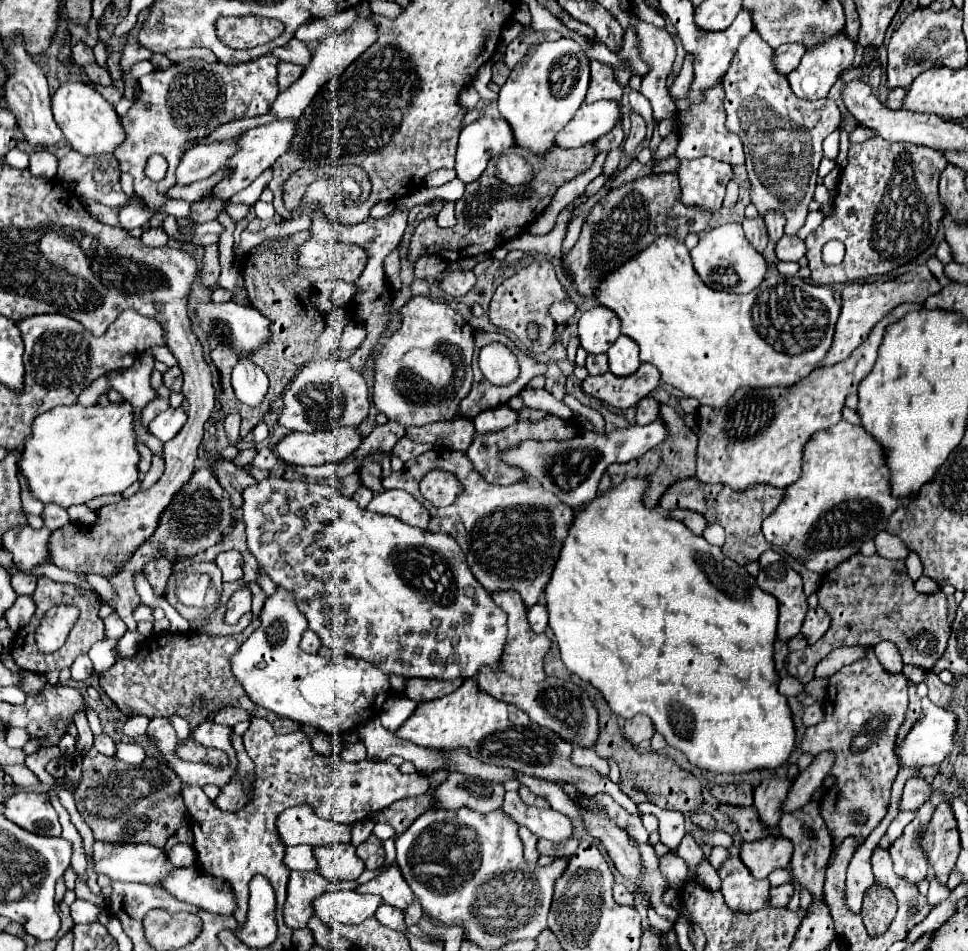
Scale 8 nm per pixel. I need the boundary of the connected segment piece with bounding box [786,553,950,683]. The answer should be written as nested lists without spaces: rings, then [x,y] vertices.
[[[856,553],[824,575],[818,589],[818,607],[830,615],[830,629],[816,645],[792,651],[786,657],[788,675],[800,679],[802,683],[808,683],[814,677],[816,665],[836,647],[868,647],[884,639],[898,647],[904,663],[930,671],[942,657],[950,637],[946,595],[942,591],[936,595],[918,593],[912,579],[906,575],[904,561],[890,561],[880,555],[864,557],[862,553]]]

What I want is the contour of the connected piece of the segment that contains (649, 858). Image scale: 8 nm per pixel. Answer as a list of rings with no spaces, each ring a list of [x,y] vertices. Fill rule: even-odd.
[[[628,835],[630,843],[636,845],[640,851],[642,857],[642,872],[643,872],[643,884],[650,889],[650,900],[653,908],[657,914],[661,917],[676,920],[678,913],[674,909],[667,906],[662,899],[662,895],[669,888],[680,891],[680,887],[671,886],[669,882],[662,876],[658,869],[658,859],[654,853],[654,849],[648,843],[638,843],[633,837]]]

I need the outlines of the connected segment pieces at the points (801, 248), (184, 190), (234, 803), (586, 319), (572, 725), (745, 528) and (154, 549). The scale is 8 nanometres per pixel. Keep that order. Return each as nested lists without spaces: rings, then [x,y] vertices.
[[[784,235],[784,237],[776,243],[774,253],[776,253],[778,261],[798,261],[798,259],[802,259],[804,253],[806,253],[806,245],[804,245],[804,241],[798,239],[798,237],[788,237],[788,235]]]
[[[216,171],[210,179],[206,179],[206,181],[198,181],[198,183],[192,183],[192,185],[172,185],[168,191],[166,191],[166,195],[168,197],[180,197],[180,199],[186,199],[186,201],[200,201],[202,197],[206,197],[206,195],[210,195],[210,191],[212,191],[212,187],[220,181],[220,177],[224,177],[226,173],[222,171]]]
[[[232,735],[232,745],[238,755],[238,771],[234,779],[222,787],[218,799],[214,801],[218,809],[222,811],[236,811],[242,809],[252,799],[252,781],[254,781],[254,765],[252,759],[246,755],[242,739],[238,735]]]
[[[592,307],[578,321],[578,339],[582,349],[592,355],[606,353],[620,337],[620,321],[606,307]]]
[[[516,591],[492,593],[496,605],[500,605],[508,615],[508,643],[500,661],[498,671],[482,671],[478,677],[478,685],[488,695],[516,705],[536,725],[554,731],[564,741],[576,747],[594,747],[598,737],[598,713],[592,707],[592,701],[586,691],[580,691],[572,681],[564,681],[560,677],[548,677],[542,669],[544,655],[550,649],[550,639],[546,635],[536,635],[526,619],[526,605]]]
[[[756,485],[754,489],[748,489],[746,493],[736,493],[728,487],[722,489],[716,501],[716,507],[718,507],[718,523],[726,529],[726,543],[722,547],[726,557],[734,559],[738,565],[746,565],[750,561],[758,561],[758,557],[766,549],[772,549],[772,545],[764,539],[760,525],[764,521],[764,511],[768,517],[776,509],[776,505],[782,501],[782,495],[784,495],[784,489],[776,489],[770,485]]]
[[[198,467],[192,473],[190,481],[180,489],[180,493],[176,493],[168,509],[164,509],[164,513],[160,515],[160,525],[158,529],[154,529],[152,537],[138,547],[138,551],[132,555],[128,565],[124,565],[124,569],[118,575],[110,577],[116,597],[108,605],[122,617],[122,621],[128,625],[130,631],[136,631],[134,609],[142,601],[140,601],[140,595],[136,595],[134,575],[144,573],[144,565],[152,559],[166,557],[168,561],[184,563],[186,559],[198,553],[204,553],[208,547],[220,543],[220,539],[228,533],[228,529],[232,529],[232,525],[234,525],[234,515],[232,515],[232,503],[228,493],[224,493],[222,485],[218,483],[218,479],[208,467]]]

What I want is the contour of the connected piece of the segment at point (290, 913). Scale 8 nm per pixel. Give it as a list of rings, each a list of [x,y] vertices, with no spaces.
[[[292,871],[284,903],[284,923],[290,929],[306,927],[314,915],[312,901],[326,891],[328,881],[318,871]]]

